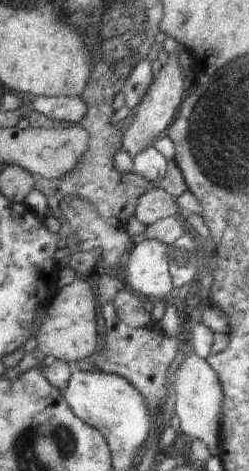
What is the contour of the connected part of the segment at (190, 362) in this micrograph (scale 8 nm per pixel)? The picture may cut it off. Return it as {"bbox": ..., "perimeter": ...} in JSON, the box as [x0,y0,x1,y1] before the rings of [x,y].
{"bbox":[172,349,223,455],"perimeter":[[[193,349],[186,350],[188,353],[175,371],[173,389],[175,398],[172,400],[173,414],[178,429],[187,439],[199,439],[211,455],[218,451],[218,436],[222,427],[223,400],[222,385],[219,382],[217,372],[211,368],[206,359],[195,354]]]}

